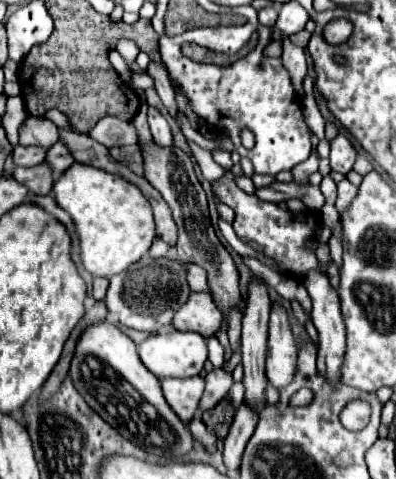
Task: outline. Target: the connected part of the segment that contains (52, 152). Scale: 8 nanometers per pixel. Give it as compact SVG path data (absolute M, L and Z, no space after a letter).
M59 139L49 151L47 151L47 159L45 163L49 163L53 167L53 173L55 175L61 175L65 169L69 169L71 163L75 163L69 147Z

